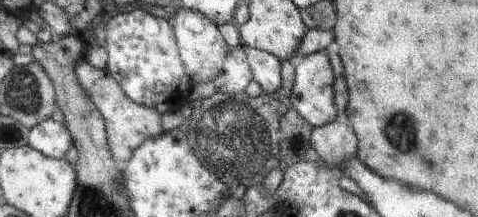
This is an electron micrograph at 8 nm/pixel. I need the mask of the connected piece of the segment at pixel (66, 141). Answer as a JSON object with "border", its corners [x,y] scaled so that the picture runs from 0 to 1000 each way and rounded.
{"border":[[[119,548],[90,558],[63,594],[63,673],[75,682],[100,724],[140,724],[140,705],[159,677],[157,631],[138,567],[123,567]]]}

